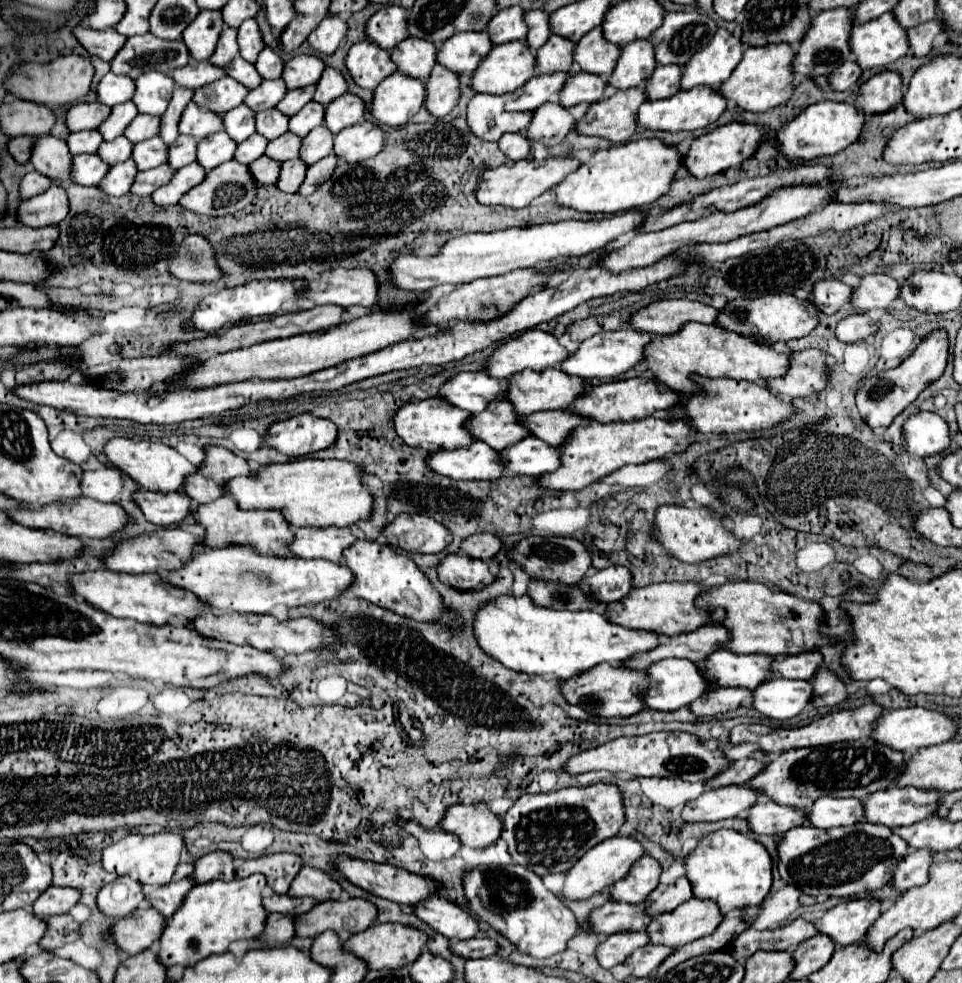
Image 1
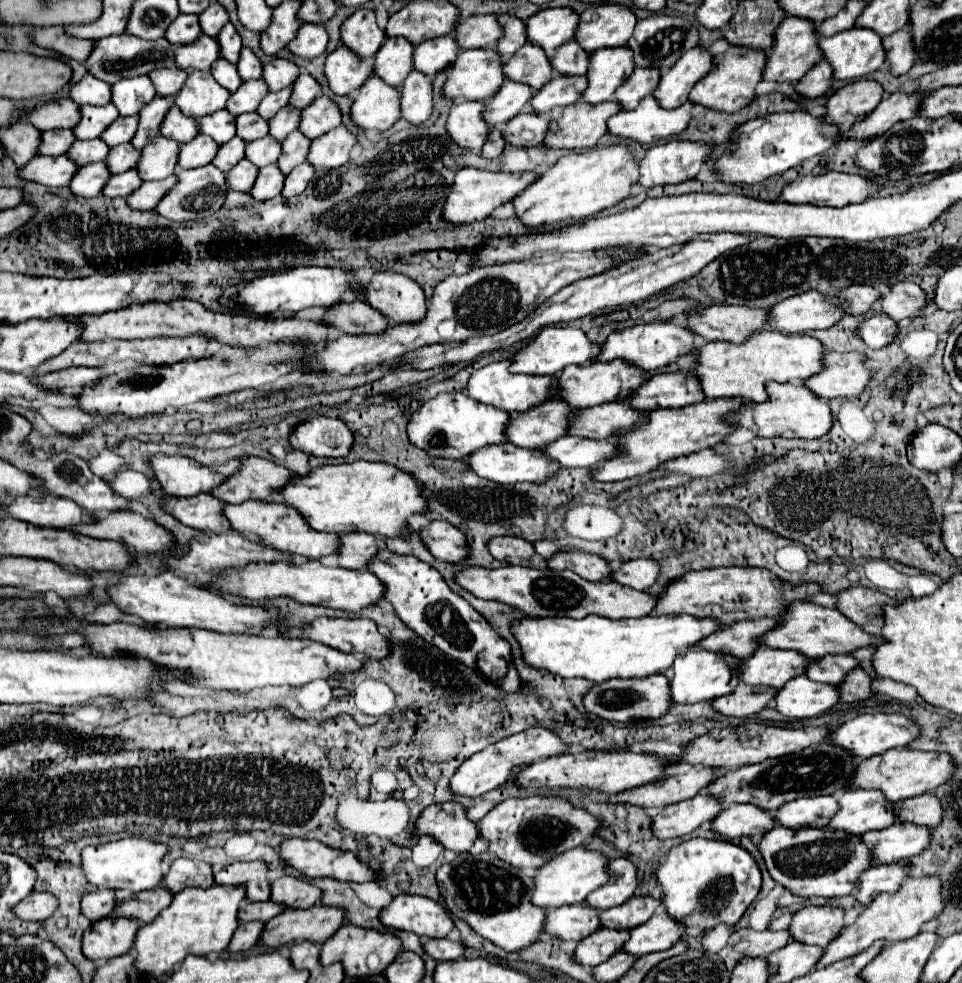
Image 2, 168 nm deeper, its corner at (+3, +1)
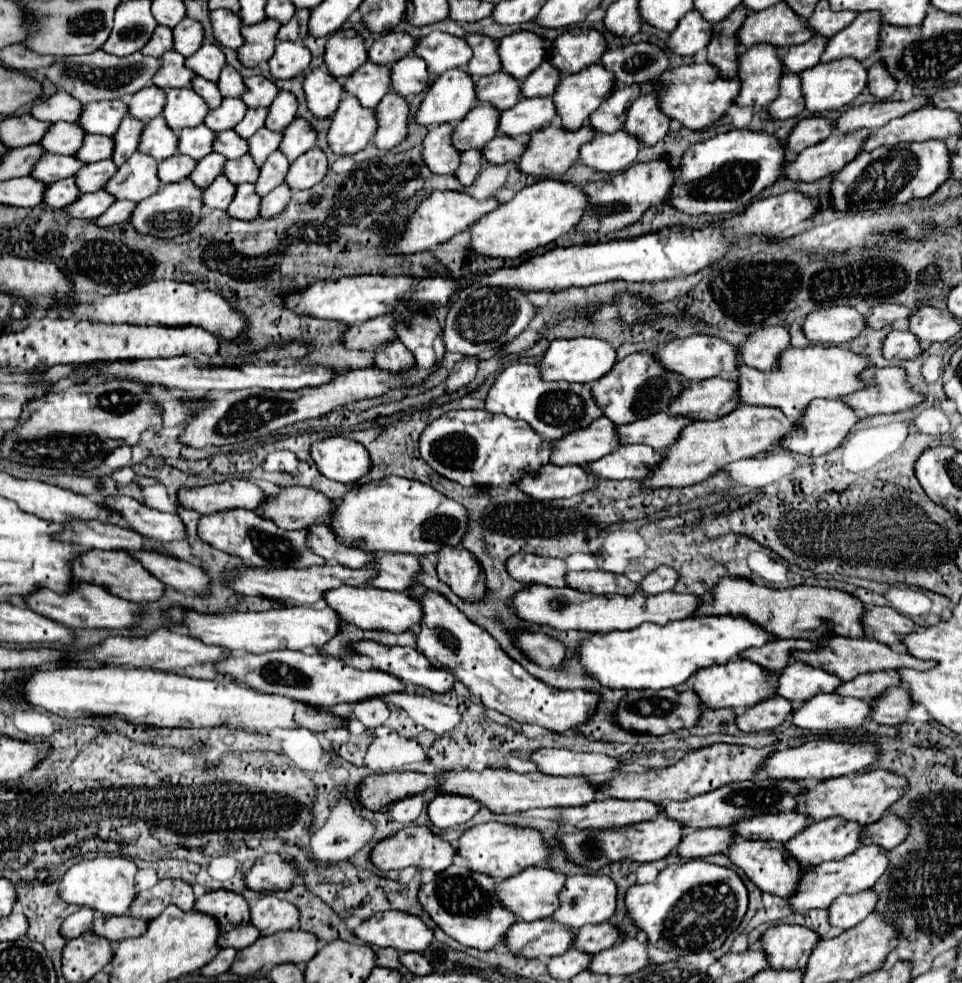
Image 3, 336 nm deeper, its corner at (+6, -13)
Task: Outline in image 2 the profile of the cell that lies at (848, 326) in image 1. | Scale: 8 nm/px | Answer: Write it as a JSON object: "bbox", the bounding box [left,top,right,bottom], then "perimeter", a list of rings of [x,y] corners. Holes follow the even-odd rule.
{"bbox":[857,314,899,348],"perimeter":[[[875,314],[875,316],[867,318],[865,322],[861,322],[857,332],[869,348],[883,348],[883,346],[889,346],[891,342],[895,342],[899,326],[889,316]]]}

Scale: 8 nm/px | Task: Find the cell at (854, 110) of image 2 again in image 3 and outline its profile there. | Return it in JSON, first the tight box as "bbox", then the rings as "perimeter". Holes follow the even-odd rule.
{"bbox":[786,116,836,160],"perimeter":[[[812,116],[812,118],[800,120],[786,140],[786,156],[794,160],[798,152],[826,140],[830,134],[836,132],[834,124],[836,120],[824,118],[824,116]]]}

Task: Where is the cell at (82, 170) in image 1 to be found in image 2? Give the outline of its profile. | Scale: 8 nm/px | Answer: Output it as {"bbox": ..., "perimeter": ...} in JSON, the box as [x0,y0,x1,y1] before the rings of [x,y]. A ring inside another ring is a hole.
{"bbox":[17,156,77,186],"perimeter":[[[35,156],[29,164],[17,170],[17,176],[27,182],[45,186],[67,186],[77,170],[77,164],[67,156]]]}

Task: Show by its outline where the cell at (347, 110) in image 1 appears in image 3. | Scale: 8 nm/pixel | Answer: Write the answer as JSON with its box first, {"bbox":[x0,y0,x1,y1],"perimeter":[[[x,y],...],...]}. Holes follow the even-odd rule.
{"bbox":[280,118,318,162],"perimeter":[[[296,118],[284,130],[280,150],[286,154],[286,158],[290,158],[290,162],[294,162],[300,154],[304,154],[316,146],[316,138],[318,138],[318,132],[314,130],[314,126],[304,118]]]}

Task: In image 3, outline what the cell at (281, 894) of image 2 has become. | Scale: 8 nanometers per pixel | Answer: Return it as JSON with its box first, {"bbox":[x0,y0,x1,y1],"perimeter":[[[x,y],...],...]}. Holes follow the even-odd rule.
{"bbox":[252,894,300,936],"perimeter":[[[272,894],[260,898],[252,904],[252,924],[262,930],[262,936],[274,934],[280,930],[294,930],[300,922],[300,910],[288,902],[280,900]]]}

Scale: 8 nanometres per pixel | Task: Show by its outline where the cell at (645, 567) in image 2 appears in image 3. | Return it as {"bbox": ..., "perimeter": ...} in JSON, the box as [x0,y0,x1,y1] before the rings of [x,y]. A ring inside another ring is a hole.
{"bbox":[638,566,678,594],"perimeter":[[[660,566],[656,568],[654,572],[650,572],[640,584],[638,588],[644,592],[644,594],[660,594],[660,592],[668,592],[674,588],[678,580],[678,572],[668,568],[668,566]]]}

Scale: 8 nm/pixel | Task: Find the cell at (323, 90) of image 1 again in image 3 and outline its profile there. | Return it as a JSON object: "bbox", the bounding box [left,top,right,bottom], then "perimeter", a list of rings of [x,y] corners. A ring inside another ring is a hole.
{"bbox":[266,90,298,132],"perimeter":[[[282,90],[270,106],[270,114],[266,118],[266,128],[282,132],[296,118],[296,110],[298,110],[298,98],[292,92]]]}

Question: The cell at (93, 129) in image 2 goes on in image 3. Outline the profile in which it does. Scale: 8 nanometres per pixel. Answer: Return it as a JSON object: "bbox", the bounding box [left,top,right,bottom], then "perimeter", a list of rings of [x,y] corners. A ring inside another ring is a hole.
{"bbox":[42,122,86,154],"perimeter":[[[56,122],[50,128],[50,134],[42,138],[42,146],[54,154],[76,154],[82,146],[86,130],[78,122]]]}

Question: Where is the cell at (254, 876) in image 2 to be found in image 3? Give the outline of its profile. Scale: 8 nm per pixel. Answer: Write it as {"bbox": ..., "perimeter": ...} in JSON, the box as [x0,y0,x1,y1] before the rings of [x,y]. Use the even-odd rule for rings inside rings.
{"bbox":[194,890,250,930],"perimeter":[[[212,890],[196,900],[194,910],[214,916],[220,922],[220,930],[232,930],[234,926],[250,922],[250,906],[246,898],[230,890]]]}

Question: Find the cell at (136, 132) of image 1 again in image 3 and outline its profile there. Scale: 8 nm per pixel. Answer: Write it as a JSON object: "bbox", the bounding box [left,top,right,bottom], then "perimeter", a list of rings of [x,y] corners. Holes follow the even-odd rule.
{"bbox":[76,134,114,164],"perimeter":[[[90,134],[84,138],[82,150],[78,150],[76,158],[82,158],[86,164],[112,158],[114,154],[114,138],[102,134]]]}

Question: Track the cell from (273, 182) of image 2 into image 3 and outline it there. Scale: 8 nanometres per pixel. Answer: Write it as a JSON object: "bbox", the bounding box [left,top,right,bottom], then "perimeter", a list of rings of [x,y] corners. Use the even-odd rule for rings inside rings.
{"bbox":[228,184,262,220],"perimeter":[[[242,184],[238,186],[238,194],[234,196],[234,202],[228,206],[228,214],[240,220],[258,220],[260,218],[260,202],[262,198],[256,194],[254,184]]]}

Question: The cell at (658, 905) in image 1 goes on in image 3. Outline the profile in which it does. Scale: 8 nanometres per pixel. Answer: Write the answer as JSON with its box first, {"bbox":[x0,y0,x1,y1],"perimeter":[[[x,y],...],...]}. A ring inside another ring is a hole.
{"bbox":[574,922,624,954],"perimeter":[[[608,922],[596,926],[582,926],[582,930],[578,930],[576,934],[574,948],[588,954],[598,954],[604,948],[612,948],[622,938],[624,934],[616,926],[610,926]]]}

